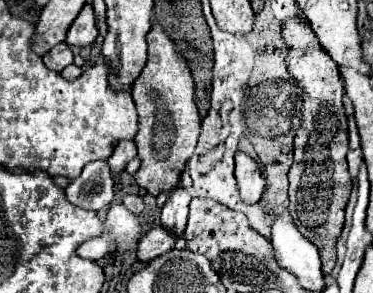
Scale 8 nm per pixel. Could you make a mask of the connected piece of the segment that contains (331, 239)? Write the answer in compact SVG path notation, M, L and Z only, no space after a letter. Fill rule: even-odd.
M300 20L284 24L284 40L290 46L286 56L288 72L304 90L302 126L294 138L294 164L290 180L290 216L298 230L320 250L322 272L330 274L336 264L336 240L344 226L344 208L350 198L352 178L348 174L348 120L342 106L344 86L336 62L318 44L314 30Z

